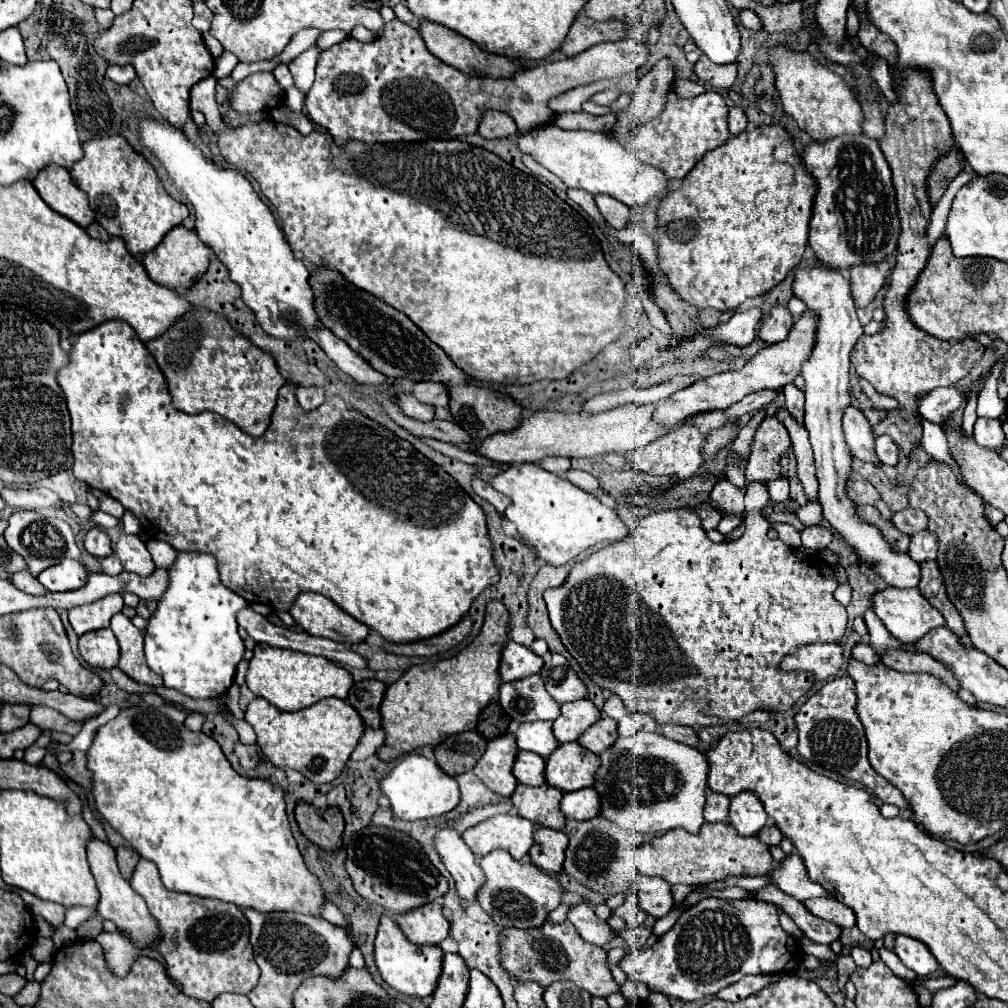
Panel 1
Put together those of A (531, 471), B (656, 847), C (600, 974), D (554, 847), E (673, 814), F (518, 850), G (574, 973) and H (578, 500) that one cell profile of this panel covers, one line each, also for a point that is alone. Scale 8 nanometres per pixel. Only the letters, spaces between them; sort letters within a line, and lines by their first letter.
A H
B
C G
D
E
F

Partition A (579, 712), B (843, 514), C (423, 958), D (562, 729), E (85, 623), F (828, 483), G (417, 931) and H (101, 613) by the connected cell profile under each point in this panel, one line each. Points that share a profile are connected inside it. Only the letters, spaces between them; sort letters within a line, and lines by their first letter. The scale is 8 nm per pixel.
A D
B F
C
E H
G

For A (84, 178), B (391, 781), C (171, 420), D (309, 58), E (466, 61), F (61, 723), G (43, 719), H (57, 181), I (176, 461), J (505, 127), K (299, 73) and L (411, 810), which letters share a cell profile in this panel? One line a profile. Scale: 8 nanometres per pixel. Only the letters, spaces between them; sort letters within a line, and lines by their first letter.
A
B L
C I
D K
E
F G
H
J

